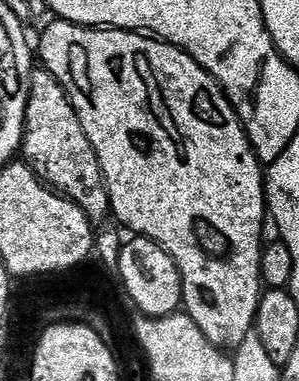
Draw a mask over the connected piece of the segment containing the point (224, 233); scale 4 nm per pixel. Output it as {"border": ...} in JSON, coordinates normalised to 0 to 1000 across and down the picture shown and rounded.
{"border":[[[174,55],[161,71],[140,73],[130,113],[124,102],[124,144],[140,173],[217,234],[224,262],[244,276],[298,370],[331,415],[344,446],[344,478],[358,512],[371,520],[371,564],[398,572],[452,622],[505,627],[538,643],[579,675],[612,740],[612,806],[622,827],[659,848],[659,864],[682,877],[719,911],[783,916],[819,895],[819,885],[846,866],[853,824],[866,808],[873,772],[873,675],[886,630],[880,630],[880,575],[896,572],[893,514],[886,509],[886,449],[853,407],[839,375],[826,367],[826,341],[813,333],[799,302],[776,281],[732,215],[709,202],[645,150],[632,150],[572,113],[548,113],[515,97],[445,81],[395,76],[308,76],[264,71],[251,60]]]}

